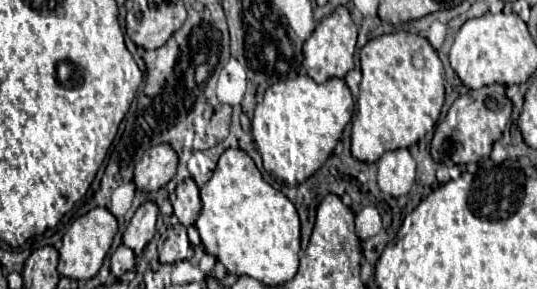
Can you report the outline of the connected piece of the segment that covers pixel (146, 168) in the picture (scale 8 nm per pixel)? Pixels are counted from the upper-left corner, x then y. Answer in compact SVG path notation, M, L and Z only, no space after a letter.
M156 144L148 148L142 160L134 168L134 184L144 190L152 192L170 182L176 174L178 156L170 144Z

